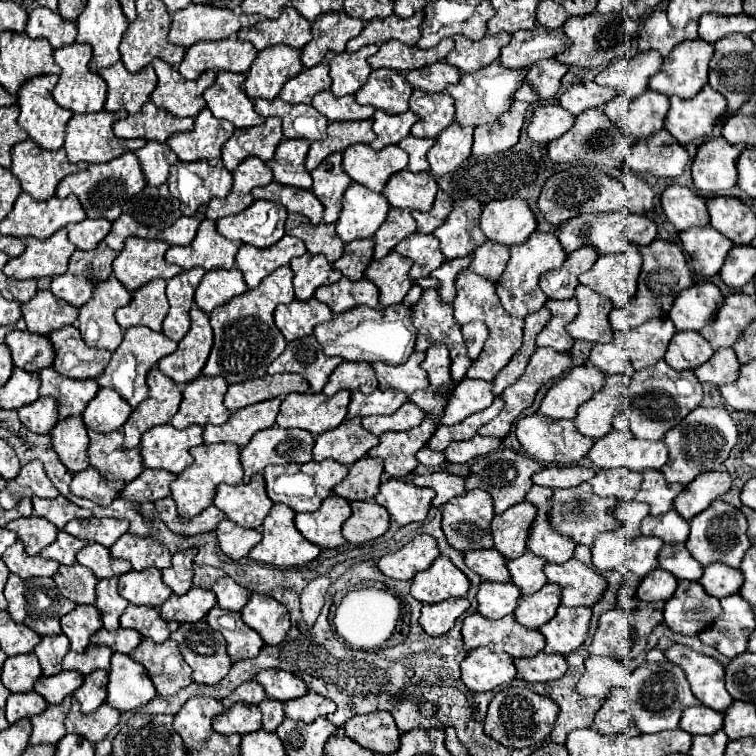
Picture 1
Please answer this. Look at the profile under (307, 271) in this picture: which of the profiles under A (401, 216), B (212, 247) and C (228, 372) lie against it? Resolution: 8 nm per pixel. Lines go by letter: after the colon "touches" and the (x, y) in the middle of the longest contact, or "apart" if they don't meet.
A: apart
B: apart
C: touches (292, 279)

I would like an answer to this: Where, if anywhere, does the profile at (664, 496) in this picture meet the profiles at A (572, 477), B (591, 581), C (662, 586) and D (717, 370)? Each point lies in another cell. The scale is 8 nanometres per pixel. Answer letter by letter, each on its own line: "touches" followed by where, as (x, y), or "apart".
A: apart
B: apart
C: apart
D: apart

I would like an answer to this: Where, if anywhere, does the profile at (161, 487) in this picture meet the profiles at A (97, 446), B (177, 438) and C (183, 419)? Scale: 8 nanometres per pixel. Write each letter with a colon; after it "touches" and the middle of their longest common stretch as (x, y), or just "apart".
A: touches (136, 477)
B: touches (161, 469)
C: apart

